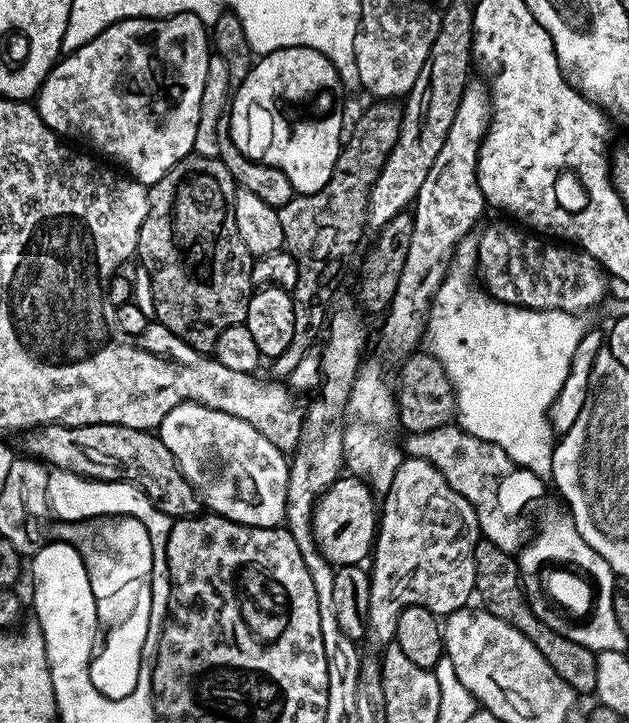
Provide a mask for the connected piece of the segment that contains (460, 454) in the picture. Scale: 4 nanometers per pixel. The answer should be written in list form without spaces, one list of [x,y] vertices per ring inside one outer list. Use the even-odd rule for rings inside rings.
[[[456,422],[425,432],[409,432],[403,438],[402,448],[408,456],[430,462],[430,466],[434,466],[438,474],[442,474],[442,478],[446,478],[446,482],[470,502],[483,539],[506,553],[519,553],[530,536],[528,524],[523,520],[524,511],[531,500],[540,500],[544,496],[545,481],[541,477],[518,467],[502,446],[464,431]]]

